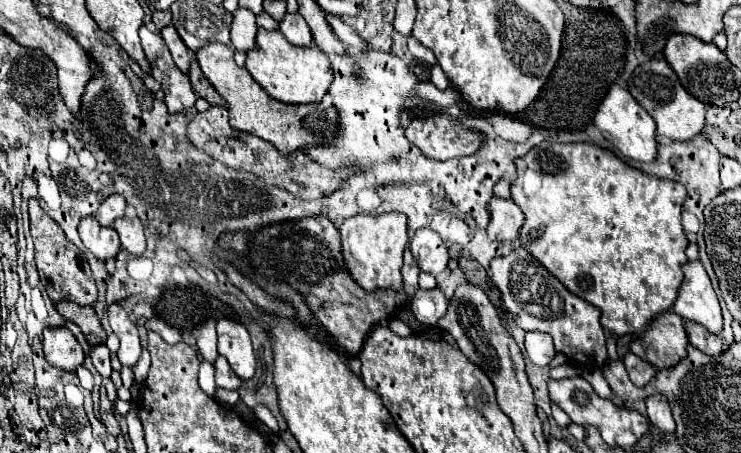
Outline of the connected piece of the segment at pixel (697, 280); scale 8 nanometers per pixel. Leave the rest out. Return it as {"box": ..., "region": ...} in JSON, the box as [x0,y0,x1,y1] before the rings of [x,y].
{"box":[675,261,723,335],"region":[[[701,261],[685,263],[683,275],[679,297],[675,301],[675,313],[703,325],[713,335],[721,335],[723,319],[719,299]]]}

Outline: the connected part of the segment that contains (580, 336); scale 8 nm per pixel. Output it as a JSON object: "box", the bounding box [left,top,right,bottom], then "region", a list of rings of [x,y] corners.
{"box":[489,247,607,367],"region":[[[515,247],[509,255],[495,257],[489,269],[493,285],[499,289],[505,307],[519,327],[525,331],[549,333],[555,341],[555,349],[577,365],[601,367],[607,363],[605,335],[599,323],[601,311],[569,293],[563,283],[551,275],[525,247]]]}

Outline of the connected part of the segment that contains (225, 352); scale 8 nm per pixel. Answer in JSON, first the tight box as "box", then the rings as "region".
{"box":[217,319,257,381],"region":[[[233,319],[217,321],[217,349],[243,381],[255,375],[257,359],[243,323]]]}

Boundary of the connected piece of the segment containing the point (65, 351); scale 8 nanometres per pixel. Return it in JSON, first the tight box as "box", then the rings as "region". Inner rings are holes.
{"box":[43,327,83,371],"region":[[[47,327],[43,331],[43,349],[47,363],[57,369],[75,371],[83,365],[83,349],[67,327]]]}

